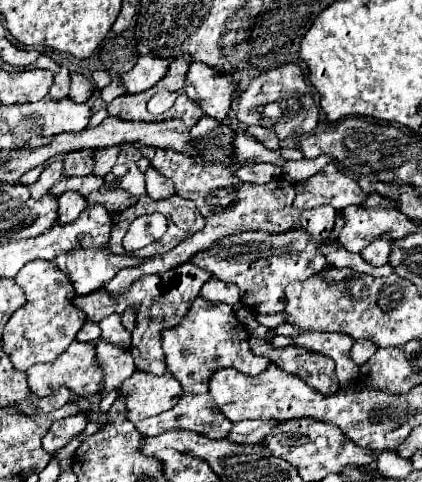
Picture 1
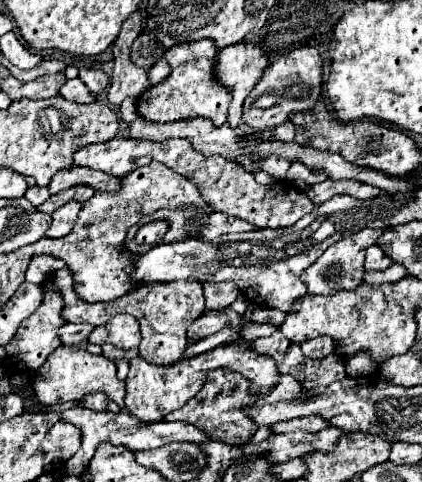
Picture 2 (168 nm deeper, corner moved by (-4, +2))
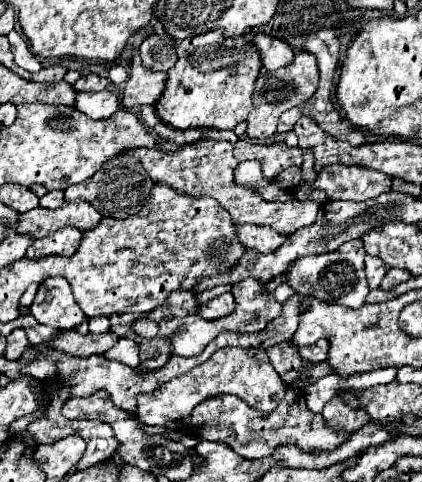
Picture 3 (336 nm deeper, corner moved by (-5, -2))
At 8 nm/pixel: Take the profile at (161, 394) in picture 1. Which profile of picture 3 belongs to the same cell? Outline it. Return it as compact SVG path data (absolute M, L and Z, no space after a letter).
M220 348L204 364L192 368L190 372L166 382L154 394L138 396L136 416L142 424L148 426L168 426L168 428L186 428L192 410L208 398L220 394L234 394L242 398L248 406L270 412L286 394L286 384L270 364L264 350L258 348Z

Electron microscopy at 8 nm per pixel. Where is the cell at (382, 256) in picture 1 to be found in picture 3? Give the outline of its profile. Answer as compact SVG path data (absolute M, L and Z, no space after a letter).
M366 256L364 262L366 262L366 282L368 282L368 286L378 288L384 274L388 272L388 266L376 256Z

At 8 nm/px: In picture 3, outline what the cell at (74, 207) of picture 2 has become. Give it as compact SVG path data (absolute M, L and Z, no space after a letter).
M68 226L66 230L58 230L54 234L50 234L50 238L34 240L26 250L26 258L72 256L80 246L80 238L82 238L80 230L70 230L70 226Z

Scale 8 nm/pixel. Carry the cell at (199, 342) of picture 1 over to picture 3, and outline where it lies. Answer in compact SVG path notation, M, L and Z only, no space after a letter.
M288 388L280 406L276 406L272 412L266 414L258 414L258 410L246 406L246 402L230 394L226 398L212 398L210 402L202 402L202 406L194 410L190 418L190 430L204 440L228 444L236 454L244 456L246 460L266 458L278 446L284 444L294 444L306 454L336 450L340 444L344 444L350 438L348 432L326 426L322 414L312 414L306 408L304 392L298 388Z

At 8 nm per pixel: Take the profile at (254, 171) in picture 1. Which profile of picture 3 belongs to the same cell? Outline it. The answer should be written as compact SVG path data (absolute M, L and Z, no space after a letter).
M242 142L240 148L248 148L248 158L258 160L262 164L266 180L276 178L280 172L284 172L290 166L302 166L302 150L288 148L284 142L276 142L272 146Z

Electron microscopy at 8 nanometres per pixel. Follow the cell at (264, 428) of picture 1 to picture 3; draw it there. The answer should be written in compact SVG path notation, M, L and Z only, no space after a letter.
M334 396L326 406L322 416L326 416L328 426L338 426L338 430L350 430L356 432L364 424L370 422L370 416L364 408L348 406L340 396Z

